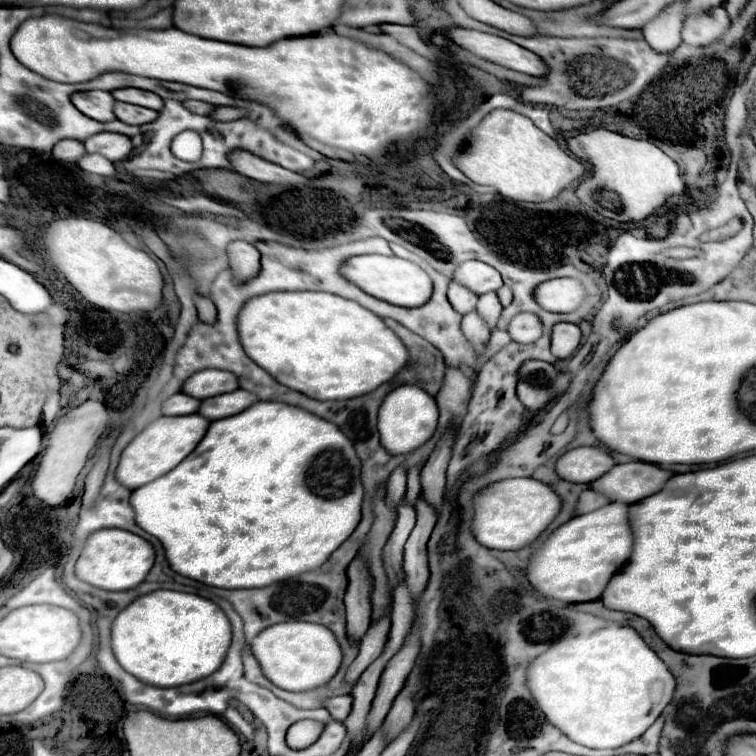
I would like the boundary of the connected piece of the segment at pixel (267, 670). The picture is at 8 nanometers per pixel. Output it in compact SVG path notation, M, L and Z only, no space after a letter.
M289 621L271 625L251 641L251 649L255 659L261 663L263 675L273 685L293 693L311 691L327 685L327 681L335 677L343 661L343 651L341 645L335 641L335 635L327 627L317 623Z

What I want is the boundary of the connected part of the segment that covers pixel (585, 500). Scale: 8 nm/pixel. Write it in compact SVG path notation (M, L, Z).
M585 489L579 497L579 505L577 505L577 513L583 515L583 513L591 513L599 507L605 507L609 503L609 497L605 497L603 493L599 491L593 491L593 489Z

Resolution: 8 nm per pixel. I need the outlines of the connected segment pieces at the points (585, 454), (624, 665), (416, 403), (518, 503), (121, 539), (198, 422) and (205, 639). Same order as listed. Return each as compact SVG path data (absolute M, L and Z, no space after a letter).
M579 447L567 451L557 461L557 473L573 483L593 483L617 461L601 447Z
M607 627L587 637L557 641L531 663L527 671L527 687L547 721L559 727L569 739L591 749L617 749L639 739L657 721L673 699L675 677L633 627Z
M403 385L391 391L381 409L379 409L379 433L381 433L381 445L387 449L391 455L409 455L423 447L437 431L437 419L439 419L439 409L435 399L429 393L423 393L421 387L415 385Z
M505 479L483 489L475 497L475 517L471 529L481 545L501 551L517 551L531 545L561 513L561 497L537 479Z
M103 529L91 533L89 539L85 541L85 549L75 565L75 575L81 581L105 591L129 591L147 579L153 563L155 563L155 549L147 539L131 531Z
M199 413L183 415L183 417L161 417L153 421L125 447L117 467L117 481L129 489L139 489L163 477L167 471L175 469L175 465L179 465L189 453L195 451L197 443L207 433L207 427L209 427L209 421Z
M159 589L135 599L113 621L113 653L139 681L155 687L179 687L215 673L231 645L231 623L213 601L181 591Z

